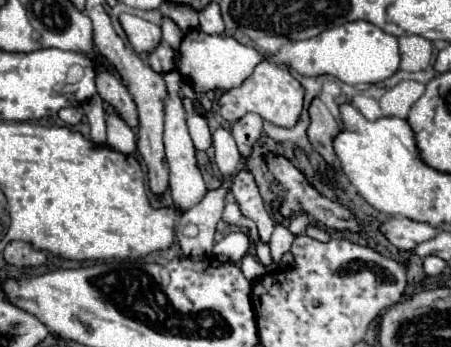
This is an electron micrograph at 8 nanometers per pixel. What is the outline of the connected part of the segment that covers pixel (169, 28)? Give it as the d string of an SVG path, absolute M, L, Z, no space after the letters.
M164 16L160 28L162 28L162 40L168 42L172 48L178 48L180 40L182 40L182 30L176 26L176 22L172 18Z

